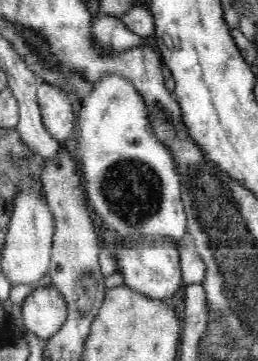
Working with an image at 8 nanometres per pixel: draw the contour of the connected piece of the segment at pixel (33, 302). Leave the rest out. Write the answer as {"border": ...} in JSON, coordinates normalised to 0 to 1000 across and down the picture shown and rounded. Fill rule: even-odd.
{"border":[[[205,784],[136,798],[81,853],[93,906],[171,945],[229,920],[260,884],[256,831]]]}

